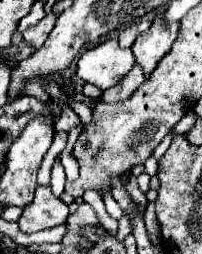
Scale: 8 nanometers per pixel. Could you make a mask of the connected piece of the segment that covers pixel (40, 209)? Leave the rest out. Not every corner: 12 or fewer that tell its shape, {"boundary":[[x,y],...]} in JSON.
{"boundary":[[39,186],[35,200],[19,218],[31,234],[65,224],[67,204],[49,186]]}

